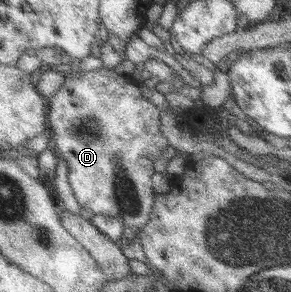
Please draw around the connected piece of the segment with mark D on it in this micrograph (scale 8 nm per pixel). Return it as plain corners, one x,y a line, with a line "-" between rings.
100,68
78,72
63,80
58,92
45,101
46,132
50,135
48,147
54,149
56,159
62,158
66,162
67,182
78,205
88,209
92,215
117,217
123,227
136,231
148,221
156,193
150,186
153,161
168,147
168,143
158,128
161,110
148,103
136,85
126,83
126,78
113,70

